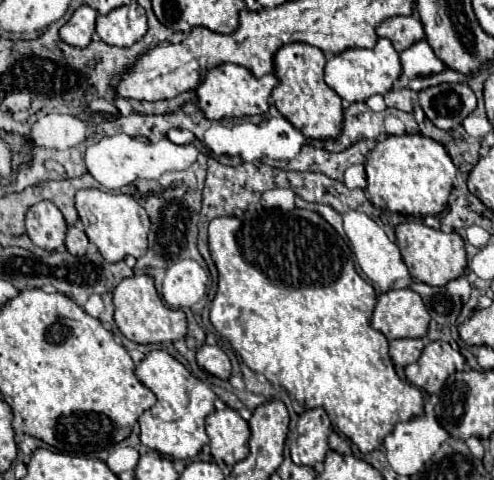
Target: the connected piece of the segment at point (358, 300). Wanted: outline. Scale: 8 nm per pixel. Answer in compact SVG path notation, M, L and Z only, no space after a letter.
M250 208L242 216L228 216L228 218L212 220L208 230L210 230L210 242L208 242L210 254L212 254L212 260L218 270L218 292L216 292L212 308L210 308L210 322L232 344L232 348L242 356L244 364L250 370L266 376L266 380L272 382L274 386L282 386L284 390L288 390L288 394L292 398L296 398L304 408L318 408L318 406L324 408L328 412L330 420L336 424L336 428L344 436L348 436L360 448L362 454L378 450L380 444L384 442L384 436L388 436L388 432L392 432L396 422L412 420L412 416L420 416L420 412L424 412L422 392L416 386L412 386L410 382L404 382L398 378L394 364L388 356L386 336L368 324L372 308L376 306L374 288L358 276L348 244L320 214L310 212L310 210L300 210L300 208L294 208L290 212L282 212L276 208L270 208L270 210Z

